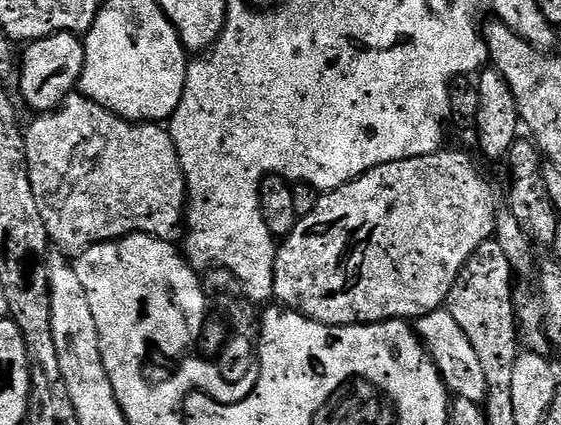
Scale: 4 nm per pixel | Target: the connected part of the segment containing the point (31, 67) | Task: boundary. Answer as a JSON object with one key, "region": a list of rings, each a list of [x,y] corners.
{"region":[[[52,34],[39,38],[24,47],[23,61],[19,66],[21,94],[38,115],[48,114],[65,101],[67,95],[78,89],[81,73],[85,70],[85,44],[76,34]]]}

